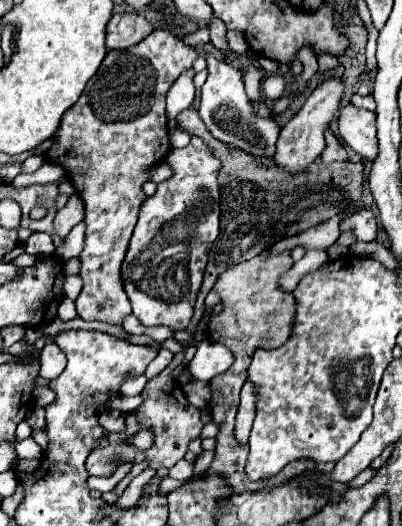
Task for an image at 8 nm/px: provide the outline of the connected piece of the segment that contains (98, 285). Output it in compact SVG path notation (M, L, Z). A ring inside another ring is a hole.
M154 30L144 42L140 42L140 46L132 46L132 50L108 52L98 72L88 80L80 100L64 114L56 132L56 144L48 150L48 160L62 164L70 172L74 188L86 204L84 250L78 256L84 288L76 298L78 316L86 322L100 320L118 324L132 312L128 296L124 294L120 264L128 250L128 242L138 220L138 210L146 200L142 186L150 180L150 170L158 162L164 162L172 150L166 118L166 94L174 80L184 70L192 68L196 58L198 54L168 30Z

